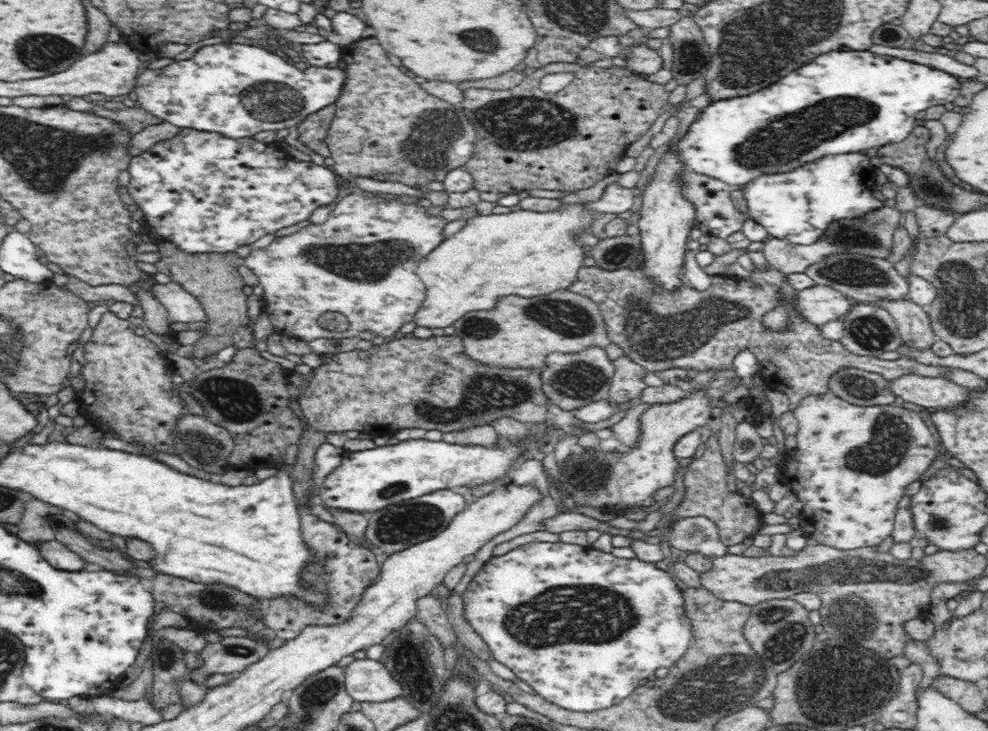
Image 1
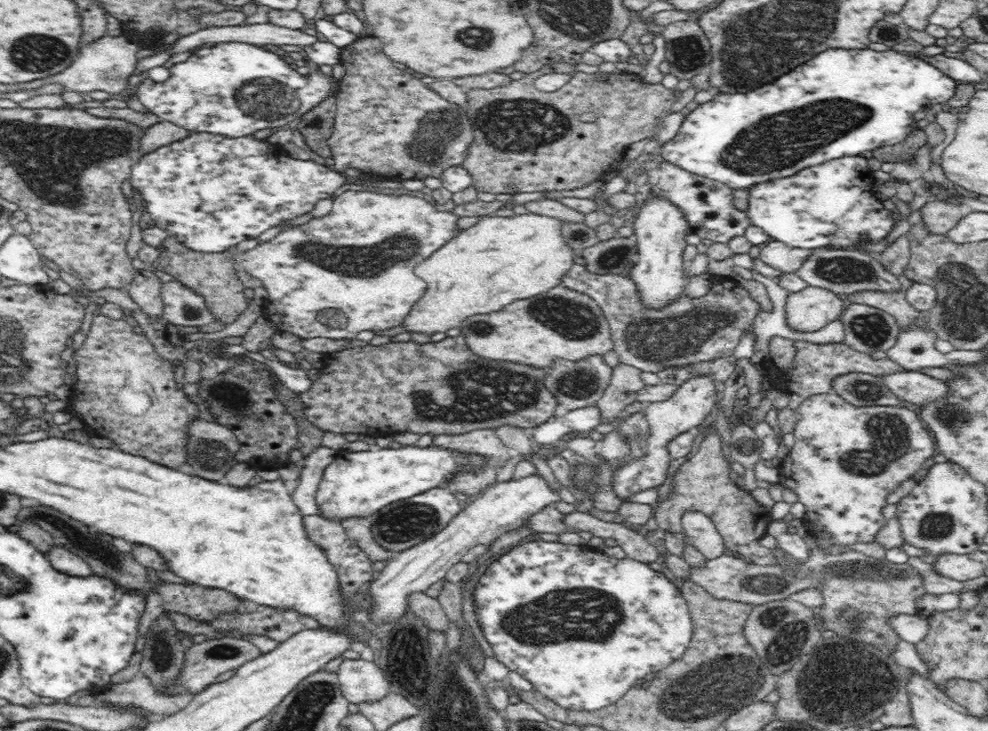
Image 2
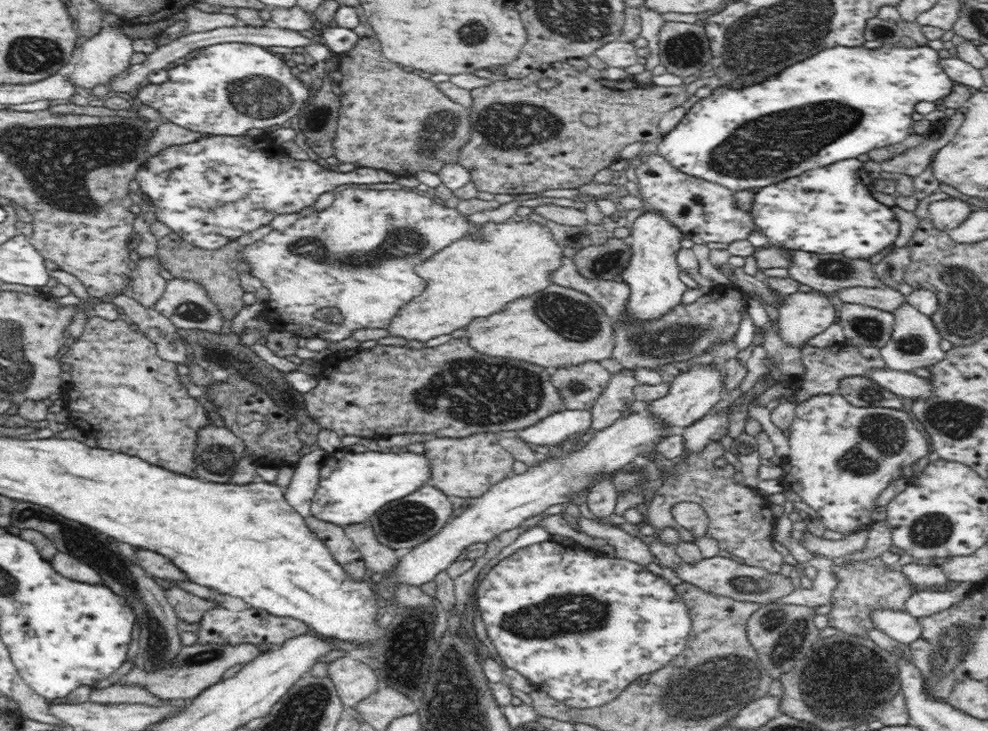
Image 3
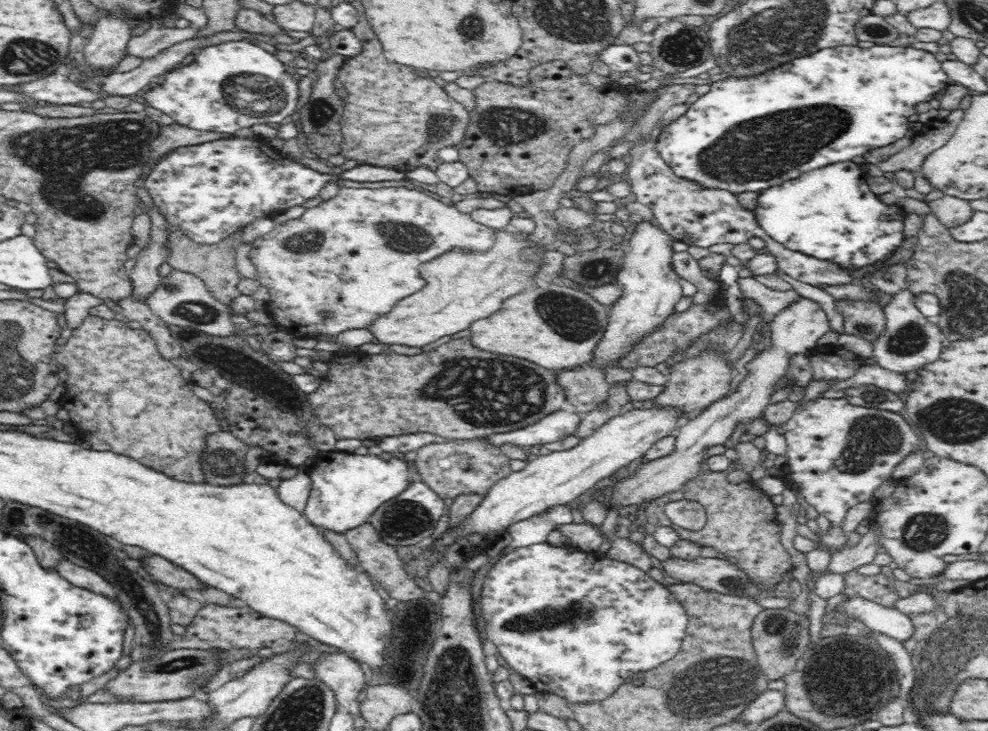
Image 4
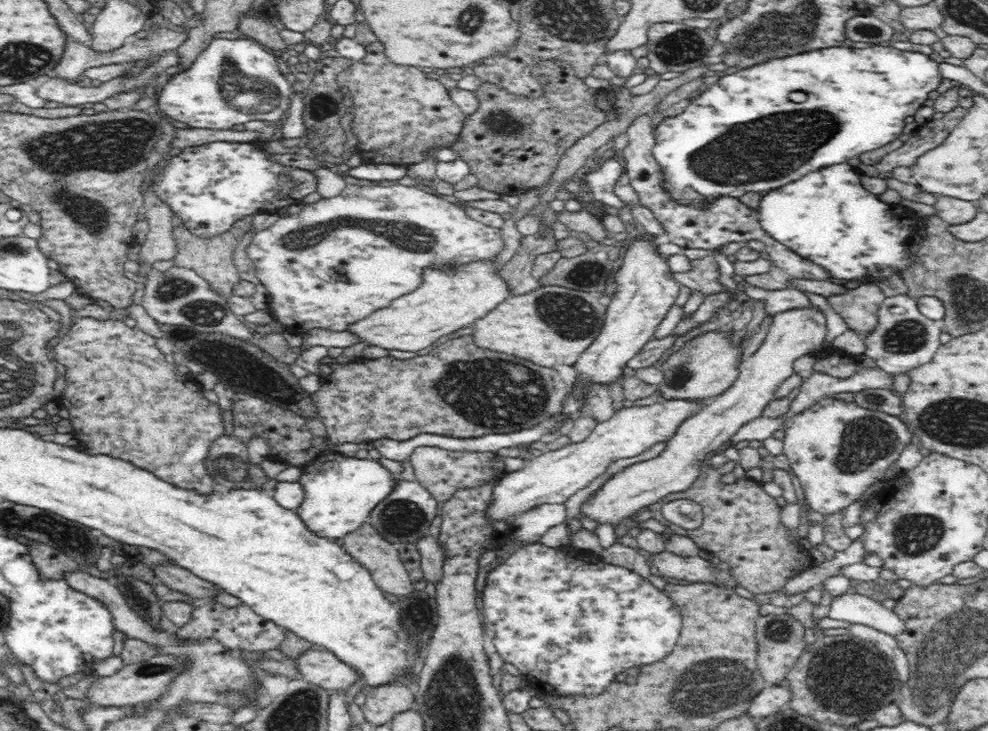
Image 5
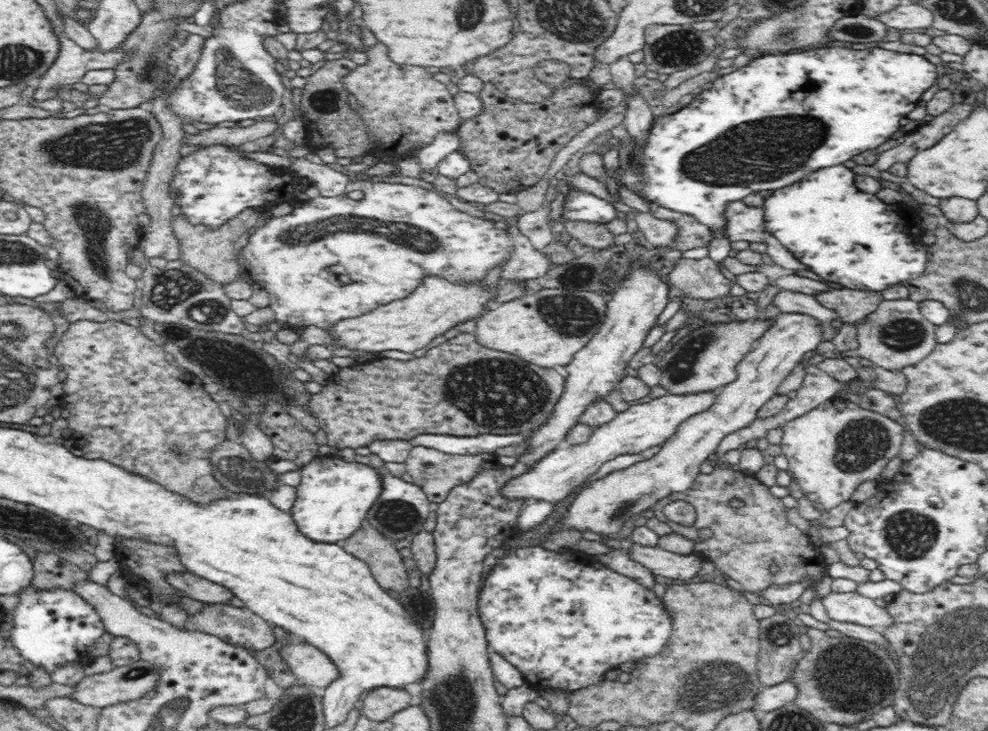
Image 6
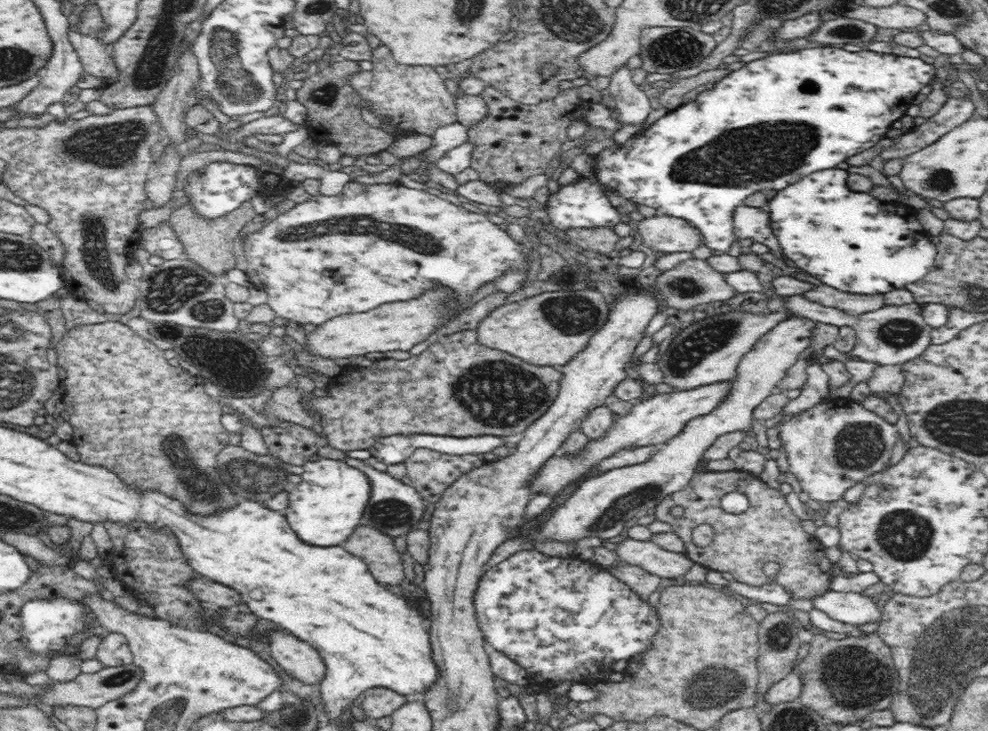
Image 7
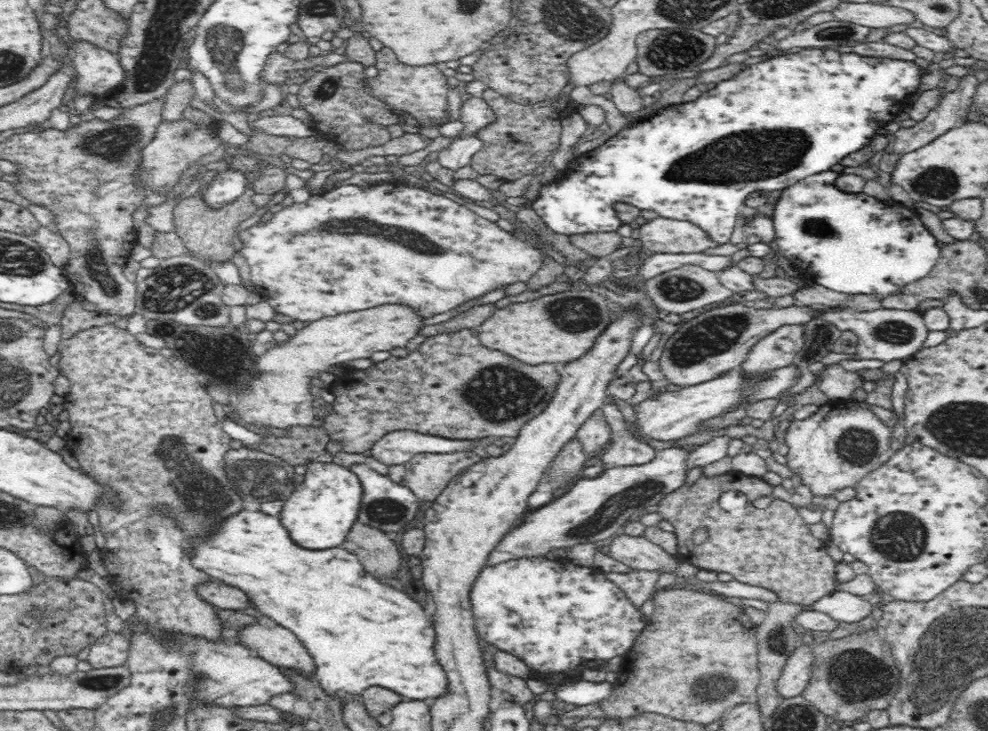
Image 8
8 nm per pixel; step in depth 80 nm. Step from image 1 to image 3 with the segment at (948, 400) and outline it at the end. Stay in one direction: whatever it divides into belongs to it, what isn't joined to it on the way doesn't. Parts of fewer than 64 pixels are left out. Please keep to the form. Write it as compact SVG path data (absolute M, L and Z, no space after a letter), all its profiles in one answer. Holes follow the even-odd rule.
M874 369L865 375L878 383L882 388L891 390L903 399L925 398L933 392L929 380L914 373L895 371L892 369Z

